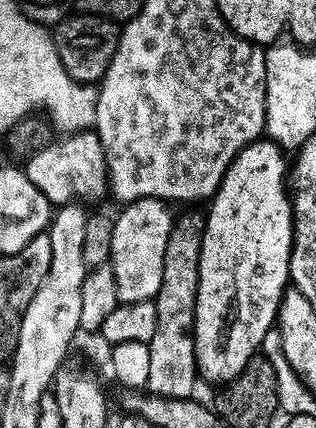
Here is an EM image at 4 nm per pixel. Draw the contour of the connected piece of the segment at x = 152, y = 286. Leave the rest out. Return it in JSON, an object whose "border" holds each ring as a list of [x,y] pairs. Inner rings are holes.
{"border":[[[139,199],[127,204],[121,210],[124,212],[113,218],[114,238],[110,241],[110,262],[122,303],[155,300],[162,285],[162,257],[166,257],[166,241],[170,241],[174,222],[174,215],[168,212],[168,207],[169,204],[162,199]]]}

